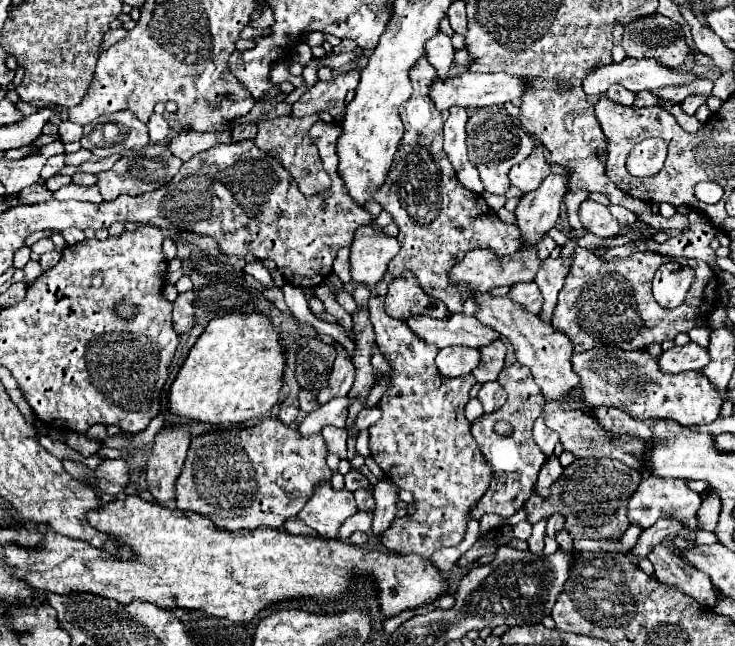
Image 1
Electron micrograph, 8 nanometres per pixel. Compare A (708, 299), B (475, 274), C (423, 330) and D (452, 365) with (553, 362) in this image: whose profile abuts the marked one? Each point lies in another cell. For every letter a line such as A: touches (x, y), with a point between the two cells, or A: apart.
A: touches (565, 334)
B: touches (480, 291)
C: touches (488, 326)
D: apart

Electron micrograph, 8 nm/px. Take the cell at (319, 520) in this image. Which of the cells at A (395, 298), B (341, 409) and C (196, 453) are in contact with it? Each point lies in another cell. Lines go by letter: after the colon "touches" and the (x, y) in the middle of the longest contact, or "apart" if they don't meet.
A: apart
B: apart
C: touches (311, 496)

